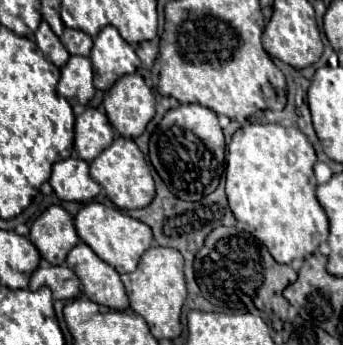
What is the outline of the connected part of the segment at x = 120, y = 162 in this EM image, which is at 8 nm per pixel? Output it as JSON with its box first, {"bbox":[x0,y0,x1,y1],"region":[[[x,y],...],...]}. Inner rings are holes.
{"bbox":[89,137,155,211],"region":[[[117,137],[97,159],[91,161],[89,167],[91,167],[91,177],[105,189],[107,197],[119,209],[127,209],[127,211],[141,209],[141,207],[147,207],[155,197],[155,183],[153,183],[149,165],[133,139]]]}

